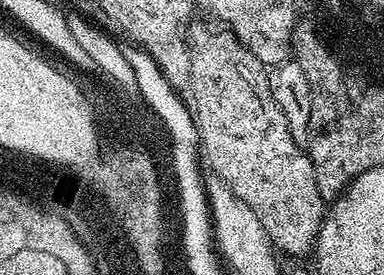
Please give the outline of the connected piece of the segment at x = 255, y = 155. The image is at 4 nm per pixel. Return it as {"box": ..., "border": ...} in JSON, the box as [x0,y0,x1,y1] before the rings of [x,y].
{"box":[186,22,326,256],"border":[[[196,22],[186,30],[192,68],[186,90],[188,94],[192,93],[190,110],[196,113],[194,121],[199,149],[203,159],[205,156],[208,160],[208,170],[224,181],[238,200],[254,210],[273,247],[284,256],[303,256],[315,247],[316,233],[326,213],[326,200],[318,192],[312,162],[301,143],[290,136],[286,116],[278,112],[274,100],[268,95],[268,70],[264,63],[259,62],[254,52],[247,50],[231,30],[215,25]]]}

